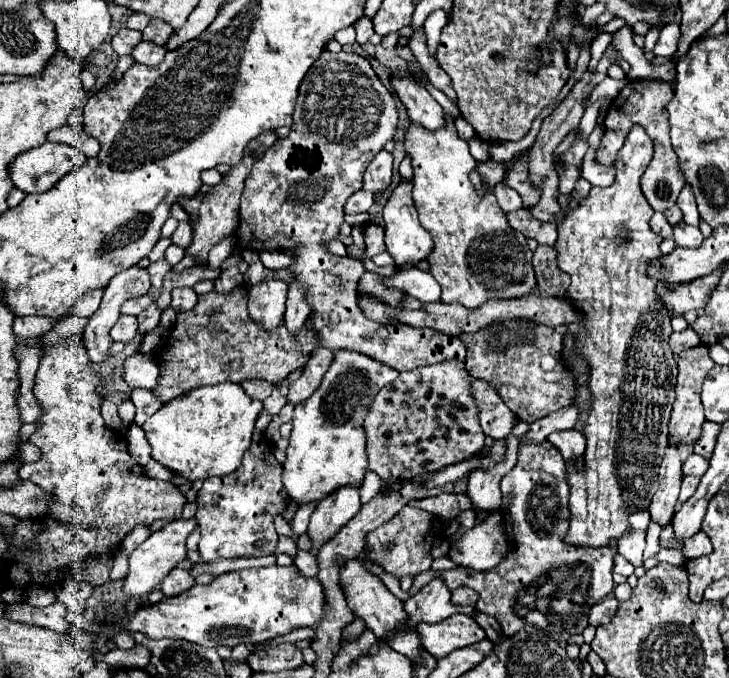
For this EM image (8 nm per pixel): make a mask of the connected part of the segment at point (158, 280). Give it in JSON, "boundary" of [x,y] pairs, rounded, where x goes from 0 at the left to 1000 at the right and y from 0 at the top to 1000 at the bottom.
{"boundary":[[[219,382],[219,385],[214,385],[214,388],[209,388],[206,394],[203,394],[203,400],[206,400],[206,414],[209,414],[209,426],[222,426],[222,409],[233,400],[236,394],[233,394],[233,388],[228,385],[228,382]]]}

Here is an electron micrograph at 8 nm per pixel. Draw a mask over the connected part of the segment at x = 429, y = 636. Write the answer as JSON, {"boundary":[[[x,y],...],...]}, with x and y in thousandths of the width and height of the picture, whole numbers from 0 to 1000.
{"boundary":[[[626,904],[595,922],[576,922],[573,934],[579,937],[579,954],[598,972],[612,969],[623,957],[642,954],[667,942],[653,916],[634,904]]]}

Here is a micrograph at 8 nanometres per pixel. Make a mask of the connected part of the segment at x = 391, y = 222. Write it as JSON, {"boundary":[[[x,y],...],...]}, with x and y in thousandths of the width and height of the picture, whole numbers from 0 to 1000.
{"boundary":[[[549,270],[540,279],[540,285],[535,288],[527,305],[527,326],[529,326],[529,335],[527,335],[529,370],[538,376],[546,397],[554,397],[560,388],[576,388],[587,379],[587,373],[593,370],[593,350],[573,326],[573,314],[565,296],[565,270]]]}

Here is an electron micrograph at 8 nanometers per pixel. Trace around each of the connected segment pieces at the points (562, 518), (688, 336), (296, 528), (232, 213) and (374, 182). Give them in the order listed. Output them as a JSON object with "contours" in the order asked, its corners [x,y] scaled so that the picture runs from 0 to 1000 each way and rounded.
{"contours":[[[[757,653],[746,656],[713,656],[711,683],[689,706],[689,754],[697,789],[697,819],[680,839],[647,842],[647,839],[617,839],[617,842],[582,842],[568,851],[565,869],[553,873],[547,855],[519,833],[502,827],[502,839],[517,848],[536,875],[556,888],[579,863],[595,851],[606,851],[617,869],[634,863],[656,872],[658,883],[653,898],[675,907],[689,922],[691,940],[702,940],[719,928],[724,934],[746,934],[760,945],[776,945],[787,934],[798,934],[807,922],[807,904],[812,892],[837,878],[840,833],[845,807],[790,807],[776,804],[771,795],[779,783],[779,712],[774,706],[776,683],[768,665]]],[[[944,482],[944,485],[936,488],[936,491],[922,491],[916,506],[919,506],[922,518],[930,524],[930,521],[936,521],[938,515],[947,515],[947,512],[960,509],[960,500],[957,500],[957,494]]],[[[417,745],[417,748],[412,748],[412,751],[406,754],[403,768],[401,768],[401,786],[403,786],[406,792],[412,792],[412,789],[420,783],[420,777],[422,777],[422,768],[425,768],[425,760],[428,760],[431,748],[433,748],[433,745]]],[[[362,196],[359,202],[354,202],[340,220],[337,220],[337,229],[335,235],[316,249],[316,255],[305,258],[305,270],[291,276],[285,288],[277,288],[272,285],[269,291],[263,294],[247,294],[247,302],[261,314],[261,332],[266,338],[266,355],[263,361],[255,367],[255,373],[261,376],[269,376],[274,379],[280,388],[283,388],[283,379],[285,379],[285,370],[299,358],[305,355],[307,350],[318,347],[324,332],[326,332],[326,308],[329,308],[329,288],[332,288],[332,279],[335,279],[335,264],[340,261],[346,243],[348,243],[348,229],[351,235],[359,232],[359,226],[368,220],[368,214],[373,214],[376,208],[376,196]]],[[[521,223],[499,252],[497,282],[521,285],[535,273],[538,264],[538,229],[532,223]]]]}

